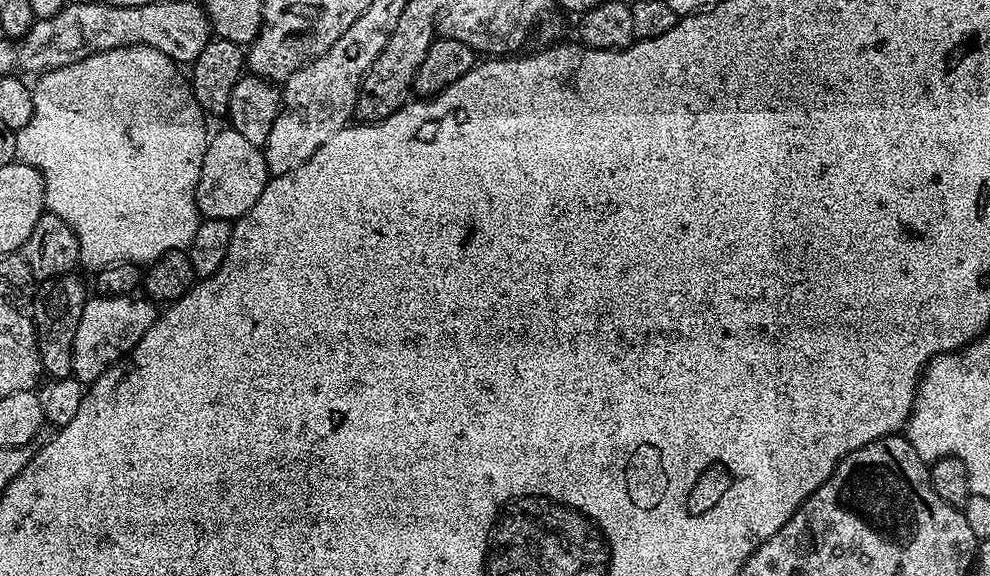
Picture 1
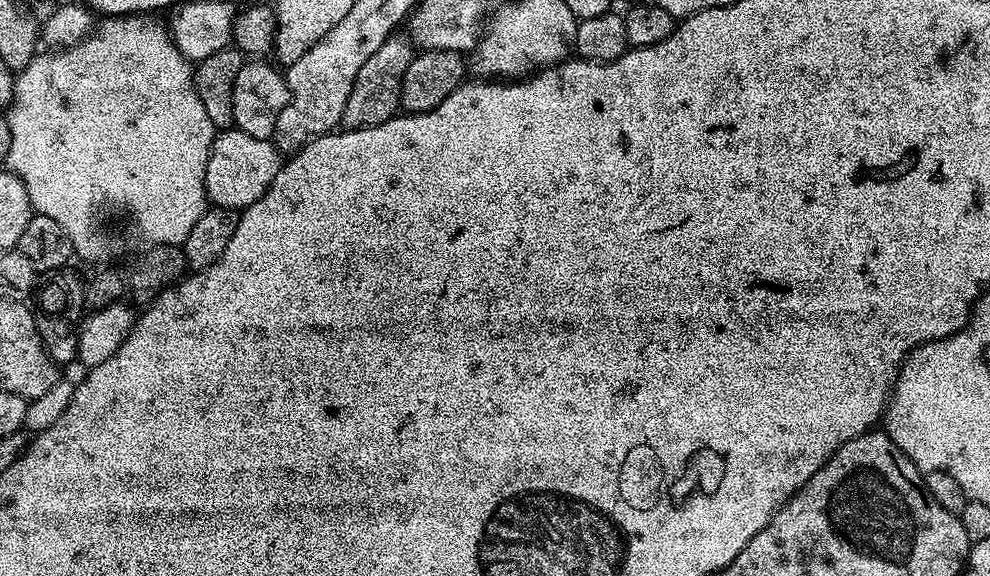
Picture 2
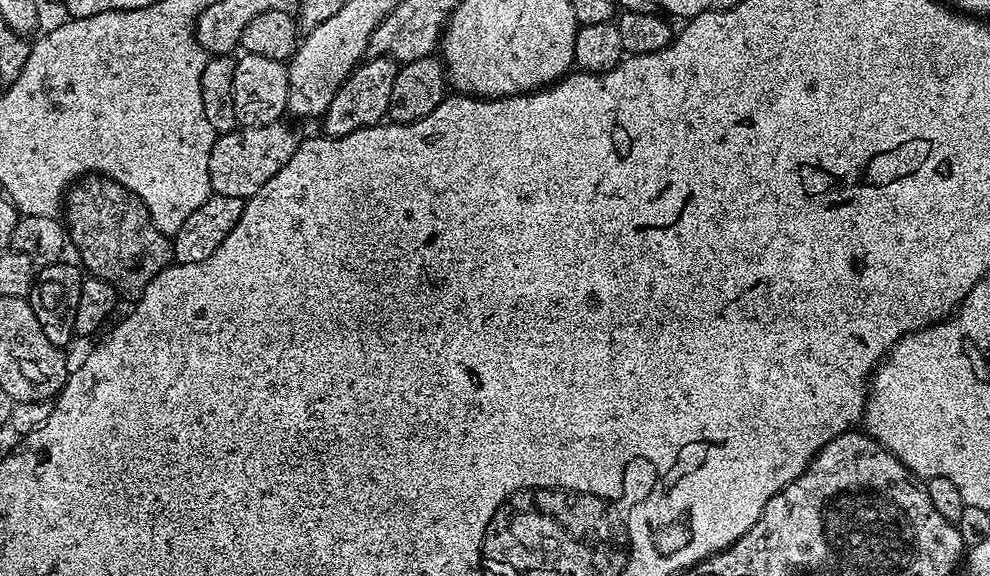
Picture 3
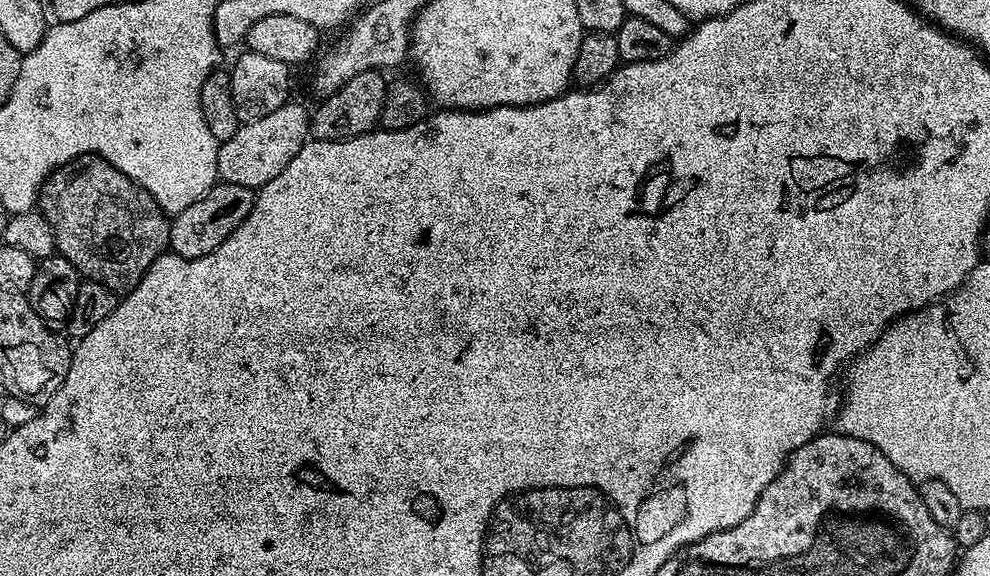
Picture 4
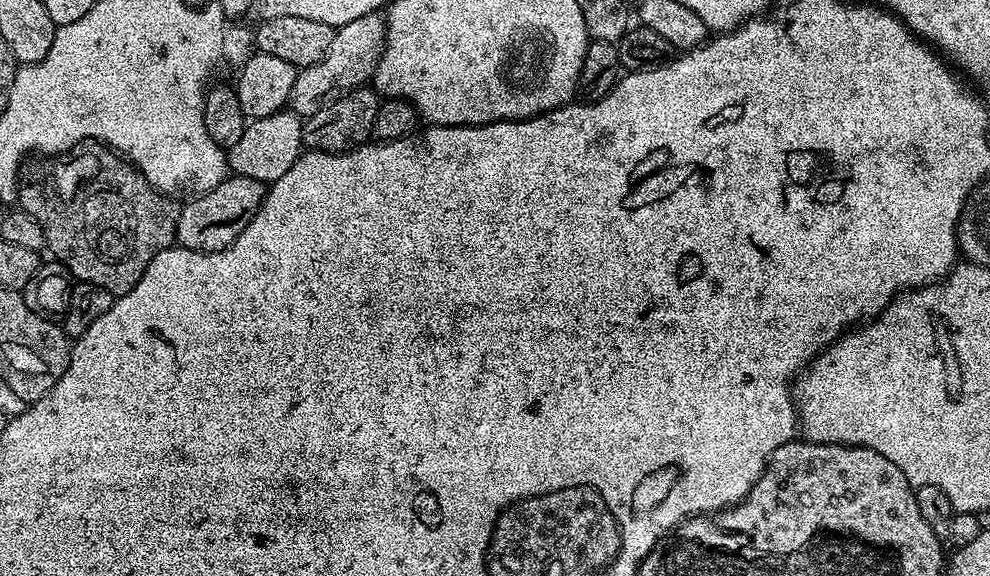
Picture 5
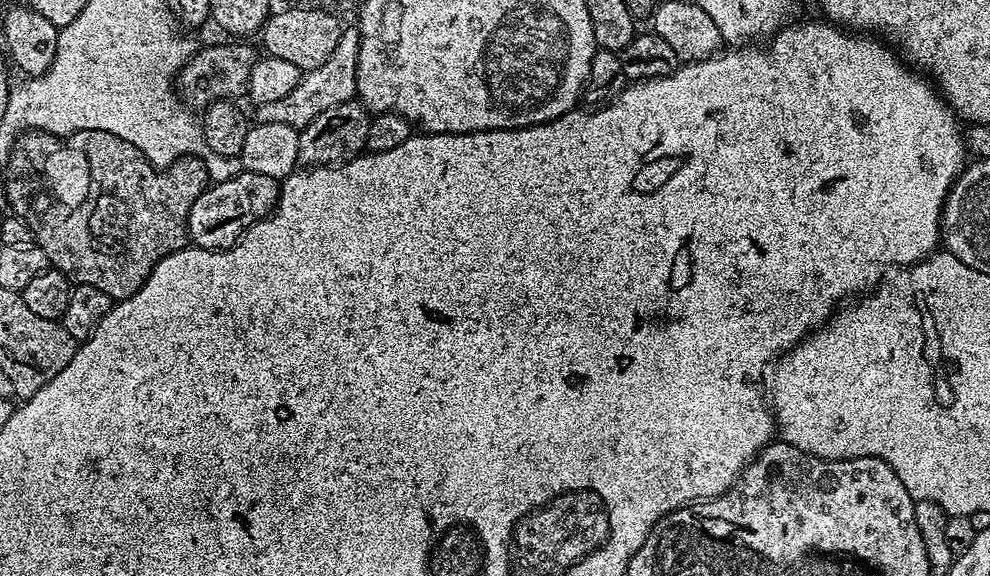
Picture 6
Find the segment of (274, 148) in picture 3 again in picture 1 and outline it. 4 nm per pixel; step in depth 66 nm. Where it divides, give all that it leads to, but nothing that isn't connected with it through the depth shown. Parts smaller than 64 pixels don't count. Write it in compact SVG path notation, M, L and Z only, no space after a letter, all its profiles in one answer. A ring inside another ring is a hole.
M224 126L220 133L213 135L208 142L208 149L202 162L202 174L198 178L196 187L196 208L200 211L201 217L206 220L226 220L235 222L244 216L258 202L262 190L268 185L270 173L266 166L261 145L242 138L231 126Z

